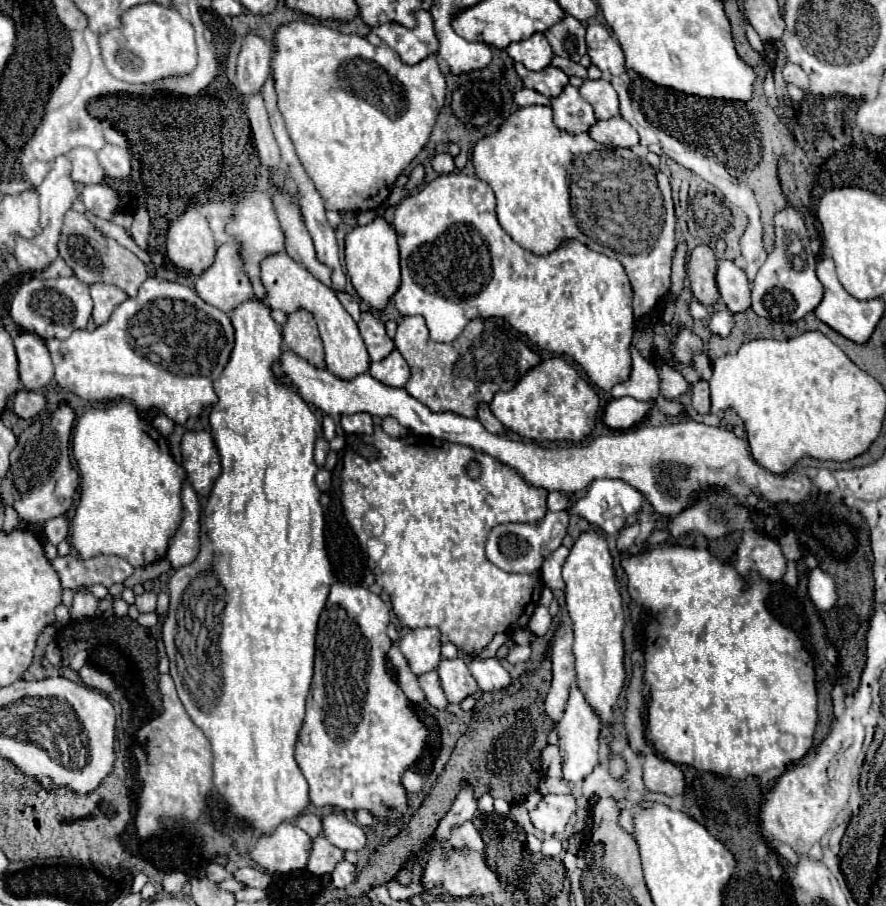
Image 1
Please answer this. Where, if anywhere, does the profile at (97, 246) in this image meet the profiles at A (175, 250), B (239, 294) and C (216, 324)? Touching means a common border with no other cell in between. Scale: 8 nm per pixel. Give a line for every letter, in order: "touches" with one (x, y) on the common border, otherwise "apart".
A: apart
B: apart
C: touches (139, 287)

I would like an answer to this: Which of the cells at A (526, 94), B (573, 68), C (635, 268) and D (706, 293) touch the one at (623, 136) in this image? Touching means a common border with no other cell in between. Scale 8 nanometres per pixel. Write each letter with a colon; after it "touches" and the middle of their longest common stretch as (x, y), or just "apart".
A: apart
B: apart
C: touches (608, 145)
D: apart

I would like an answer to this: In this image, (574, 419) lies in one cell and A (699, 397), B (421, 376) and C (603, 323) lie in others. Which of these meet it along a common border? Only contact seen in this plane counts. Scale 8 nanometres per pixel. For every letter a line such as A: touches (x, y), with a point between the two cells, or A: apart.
A: apart
B: touches (516, 384)
C: touches (592, 384)

